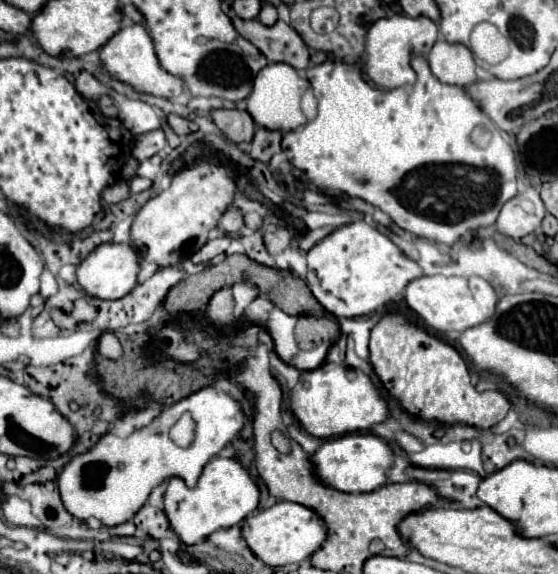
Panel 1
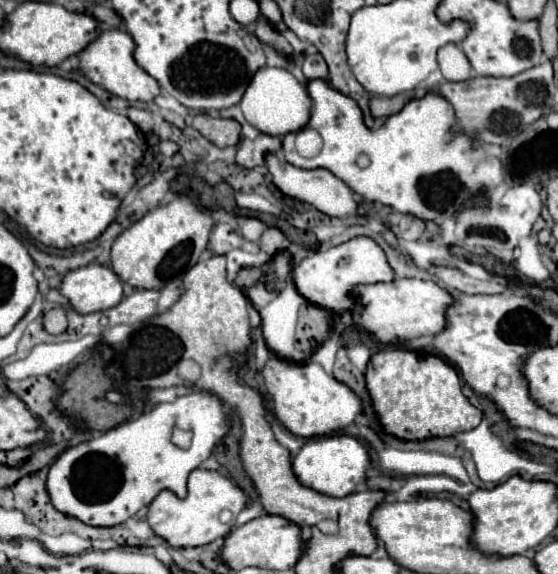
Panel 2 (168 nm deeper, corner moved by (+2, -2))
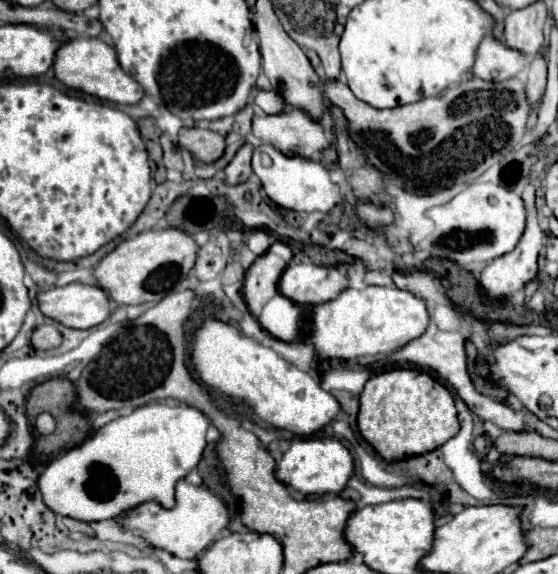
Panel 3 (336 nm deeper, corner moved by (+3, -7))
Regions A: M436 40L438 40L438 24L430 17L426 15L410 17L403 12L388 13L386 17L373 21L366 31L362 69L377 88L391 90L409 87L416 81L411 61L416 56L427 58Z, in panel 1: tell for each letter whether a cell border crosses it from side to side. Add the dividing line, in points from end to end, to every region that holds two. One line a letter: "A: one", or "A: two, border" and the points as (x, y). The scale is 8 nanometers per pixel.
A: one

